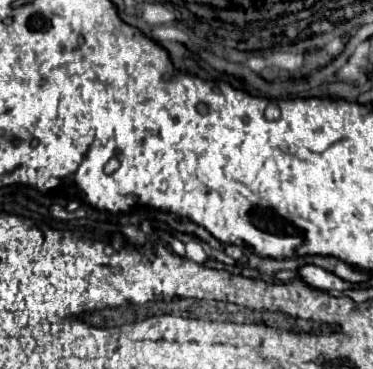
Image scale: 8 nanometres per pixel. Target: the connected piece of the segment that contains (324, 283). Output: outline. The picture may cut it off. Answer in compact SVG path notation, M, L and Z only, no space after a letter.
M303 265L303 269L299 269L299 277L309 285L309 287L315 287L315 289L321 289L321 291L329 291L329 293L341 293L345 291L343 287L353 287L351 283L341 283L341 279L321 267L315 267L315 265Z

